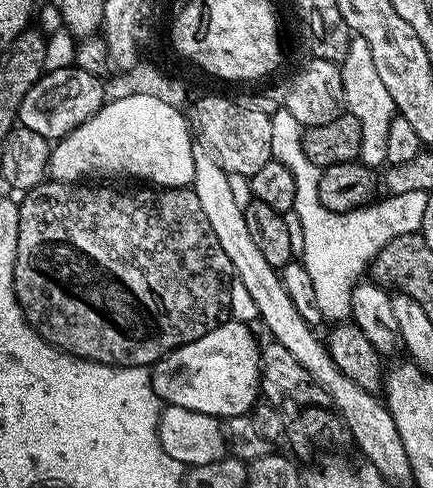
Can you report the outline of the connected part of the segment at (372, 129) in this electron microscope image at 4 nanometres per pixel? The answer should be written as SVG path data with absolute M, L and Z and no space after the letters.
M354 35L350 40L348 53L340 64L342 80L344 81L344 97L346 98L346 111L360 125L362 134L361 162L367 167L381 168L386 163L388 153L388 125L392 125L396 108L392 93L388 93L384 81L380 81L380 73L376 73L376 64L372 61L372 49L364 37Z

